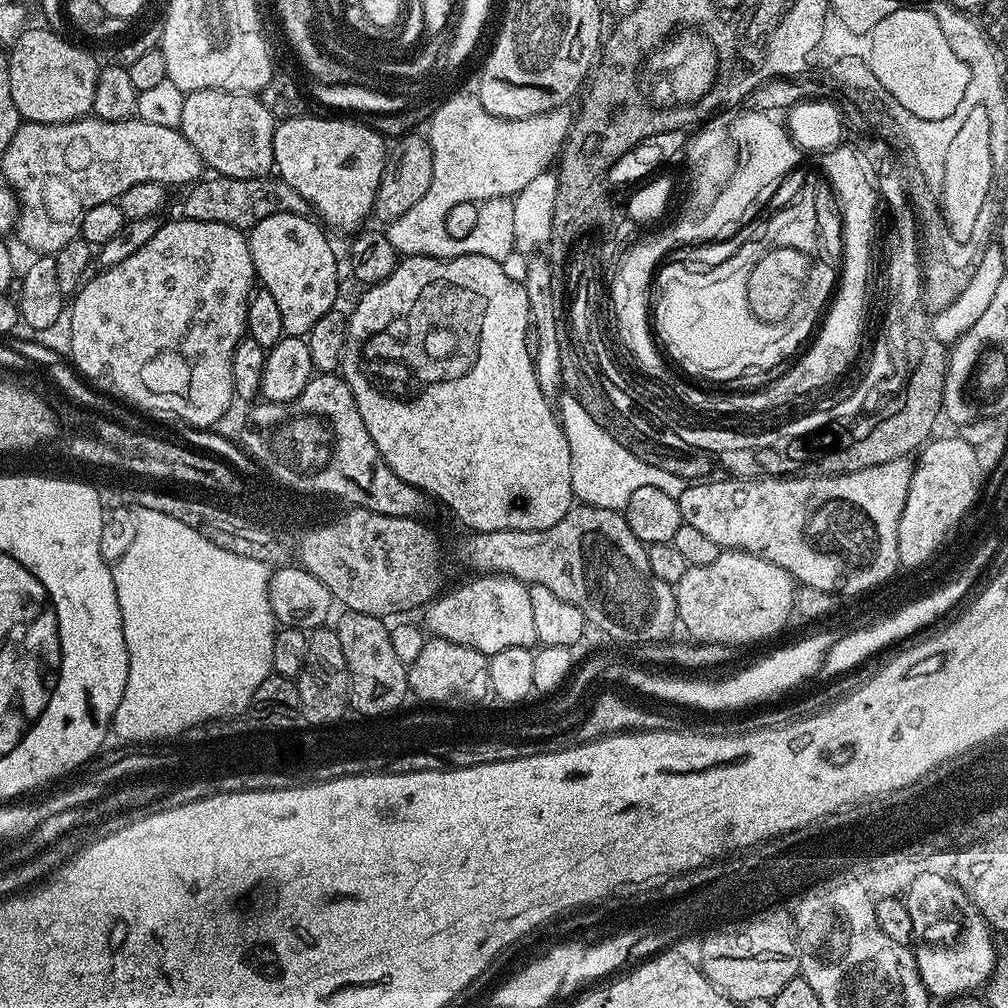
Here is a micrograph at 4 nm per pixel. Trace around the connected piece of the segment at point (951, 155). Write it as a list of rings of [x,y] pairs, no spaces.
[[[968,119],[959,121],[951,133],[951,142],[947,147],[944,177],[944,189],[946,190],[946,209],[948,214],[951,232],[956,238],[966,240],[971,236],[980,224],[983,209],[986,207],[989,198],[988,194],[994,183],[995,171],[991,159],[990,150],[990,126],[968,126]]]

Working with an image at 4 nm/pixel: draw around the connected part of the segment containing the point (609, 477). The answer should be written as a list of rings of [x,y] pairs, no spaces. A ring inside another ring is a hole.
[[[564,394],[559,400],[558,419],[570,446],[572,495],[579,503],[619,512],[626,506],[626,502],[630,502],[630,494],[634,494],[634,490],[641,486],[658,486],[658,490],[664,491],[665,494],[680,497],[686,486],[685,480],[669,474],[666,470],[658,470],[658,466],[650,466],[650,462],[646,462],[641,456],[635,456],[606,429],[598,426],[598,422],[594,422],[590,414],[586,414],[578,398]]]

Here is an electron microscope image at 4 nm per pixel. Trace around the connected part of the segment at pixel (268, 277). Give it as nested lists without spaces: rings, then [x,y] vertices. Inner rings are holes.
[[[270,214],[247,233],[256,279],[278,305],[286,336],[307,337],[314,322],[337,307],[340,268],[336,265],[336,252],[325,229],[313,220],[298,214]]]

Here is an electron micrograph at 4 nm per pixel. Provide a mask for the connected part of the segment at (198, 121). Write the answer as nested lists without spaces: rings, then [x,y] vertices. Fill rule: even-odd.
[[[194,90],[182,102],[182,122],[178,131],[198,150],[200,159],[217,176],[230,178],[258,178],[269,175],[274,168],[274,130],[277,120],[266,110],[259,95],[226,90]]]

